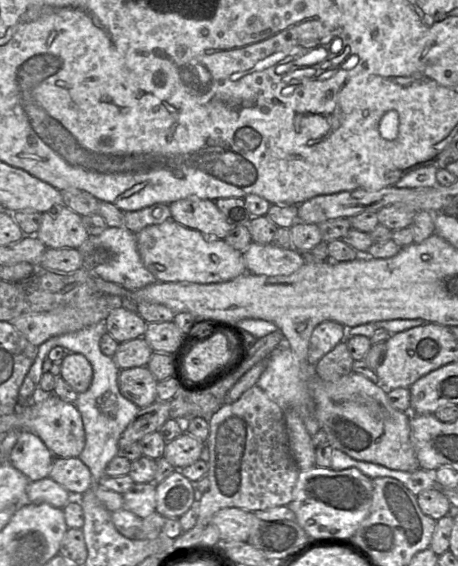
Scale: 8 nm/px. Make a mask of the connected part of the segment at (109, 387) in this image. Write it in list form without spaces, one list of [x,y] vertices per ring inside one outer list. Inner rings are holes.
[[[99,322],[76,332],[57,335],[38,346],[37,356],[30,367],[18,396],[18,406],[52,393],[42,393],[39,388],[43,363],[49,351],[55,346],[63,347],[67,352],[84,355],[93,367],[93,379],[87,391],[78,394],[74,403],[82,417],[86,443],[78,458],[89,468],[94,481],[105,477],[108,463],[119,454],[118,442],[127,426],[137,416],[140,408],[125,398],[118,386],[120,369],[114,359],[101,352],[100,339],[106,333],[106,323]]]

